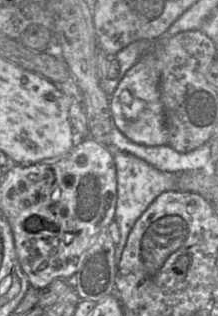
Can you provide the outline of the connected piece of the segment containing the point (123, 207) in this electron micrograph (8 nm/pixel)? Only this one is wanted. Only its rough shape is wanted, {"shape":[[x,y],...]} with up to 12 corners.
{"shape":[[113,150],[118,267],[135,223],[178,174]]}

